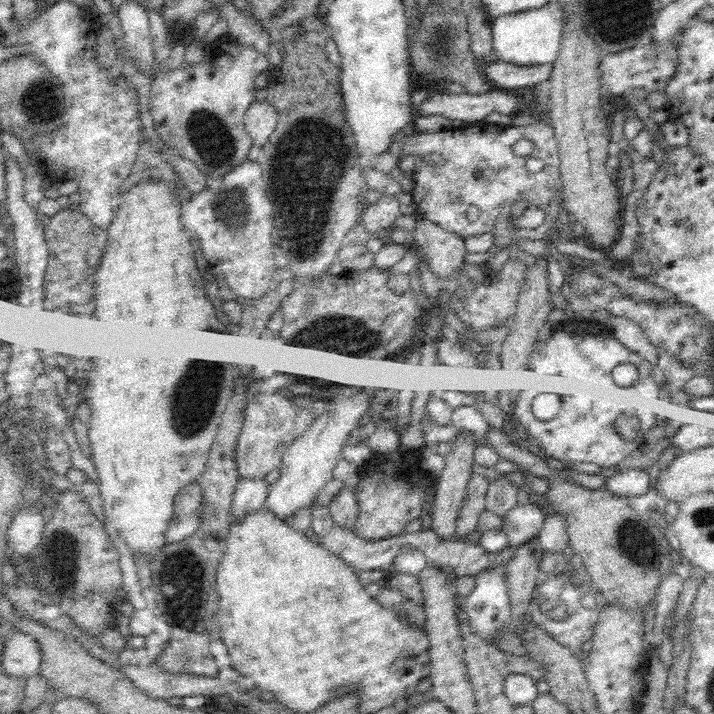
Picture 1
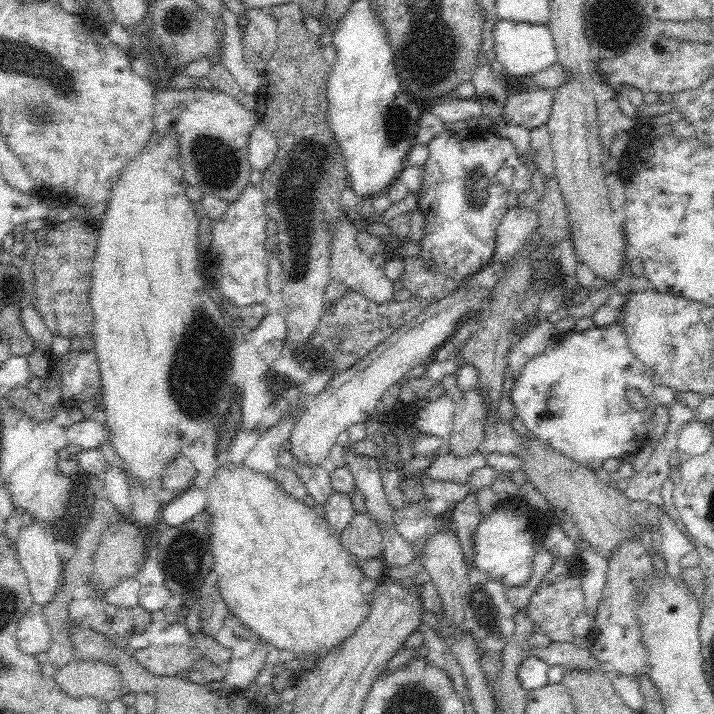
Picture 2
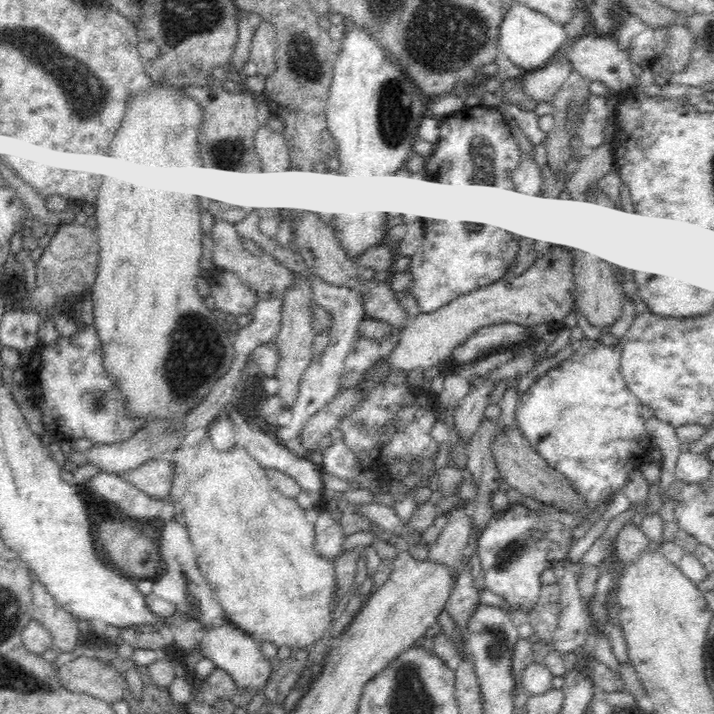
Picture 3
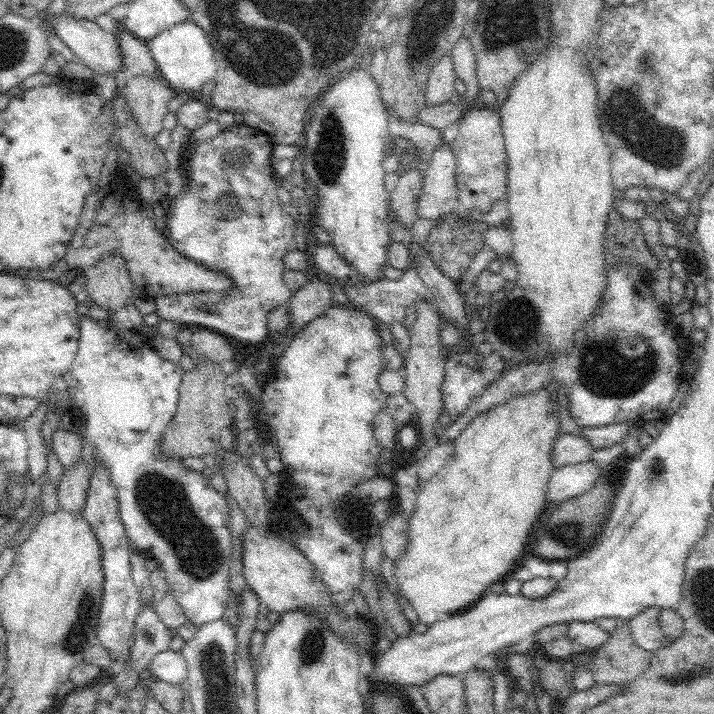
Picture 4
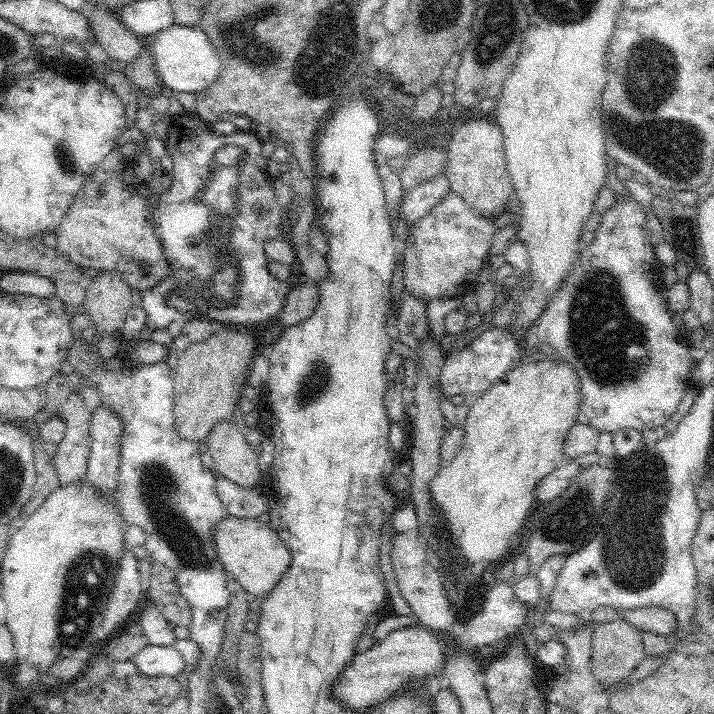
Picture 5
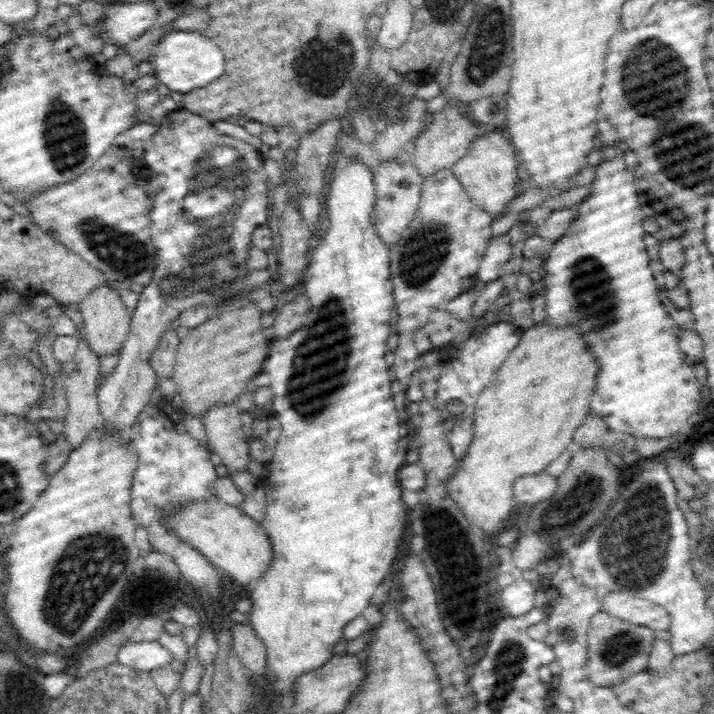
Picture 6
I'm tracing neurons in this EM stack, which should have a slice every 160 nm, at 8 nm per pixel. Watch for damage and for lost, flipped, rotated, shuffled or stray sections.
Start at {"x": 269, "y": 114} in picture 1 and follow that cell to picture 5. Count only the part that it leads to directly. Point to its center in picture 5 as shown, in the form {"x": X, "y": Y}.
{"x": 417, "y": 203}

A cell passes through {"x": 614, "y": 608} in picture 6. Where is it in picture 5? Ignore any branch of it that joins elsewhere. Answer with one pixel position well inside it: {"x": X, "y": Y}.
{"x": 661, "y": 621}

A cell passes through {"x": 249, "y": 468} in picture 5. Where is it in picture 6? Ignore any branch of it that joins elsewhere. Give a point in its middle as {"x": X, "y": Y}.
{"x": 222, "y": 424}

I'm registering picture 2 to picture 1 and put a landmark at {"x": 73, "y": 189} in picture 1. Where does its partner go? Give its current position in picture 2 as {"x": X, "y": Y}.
{"x": 70, "y": 205}

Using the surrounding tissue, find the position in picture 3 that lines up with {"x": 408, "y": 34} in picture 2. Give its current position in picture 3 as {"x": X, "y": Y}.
{"x": 412, "y": 14}

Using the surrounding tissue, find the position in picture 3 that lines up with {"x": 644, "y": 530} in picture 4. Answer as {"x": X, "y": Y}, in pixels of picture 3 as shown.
{"x": 66, "y": 547}

